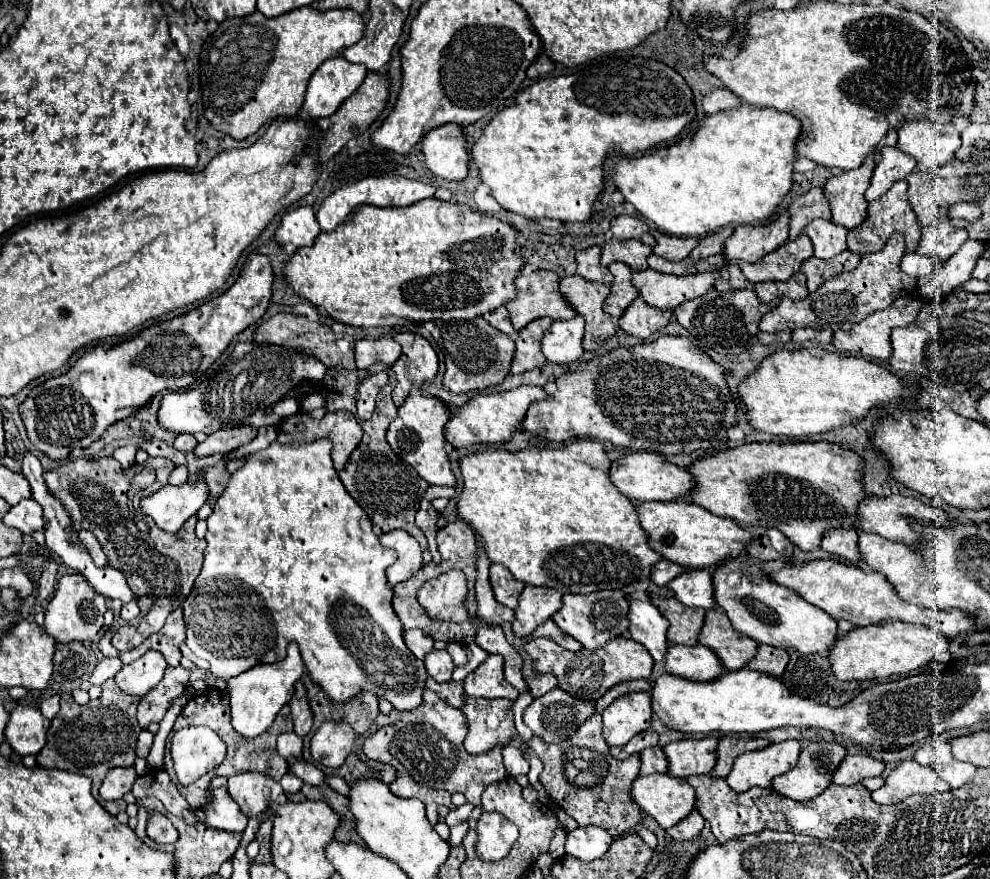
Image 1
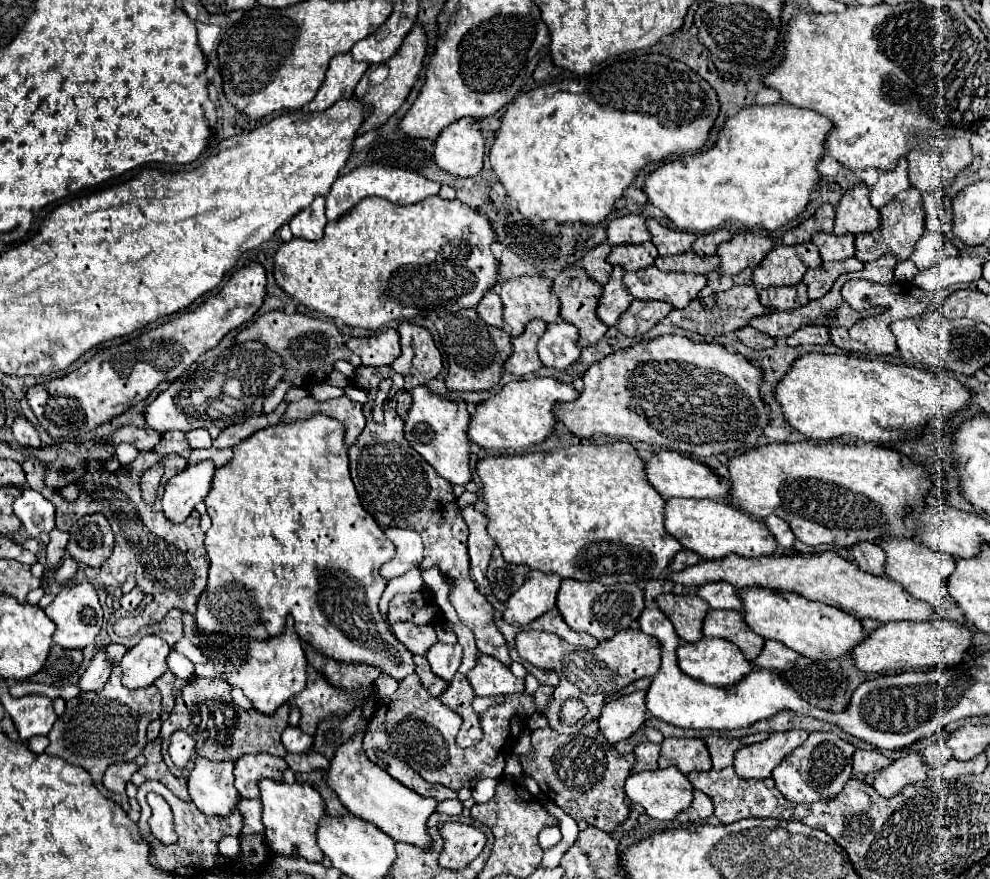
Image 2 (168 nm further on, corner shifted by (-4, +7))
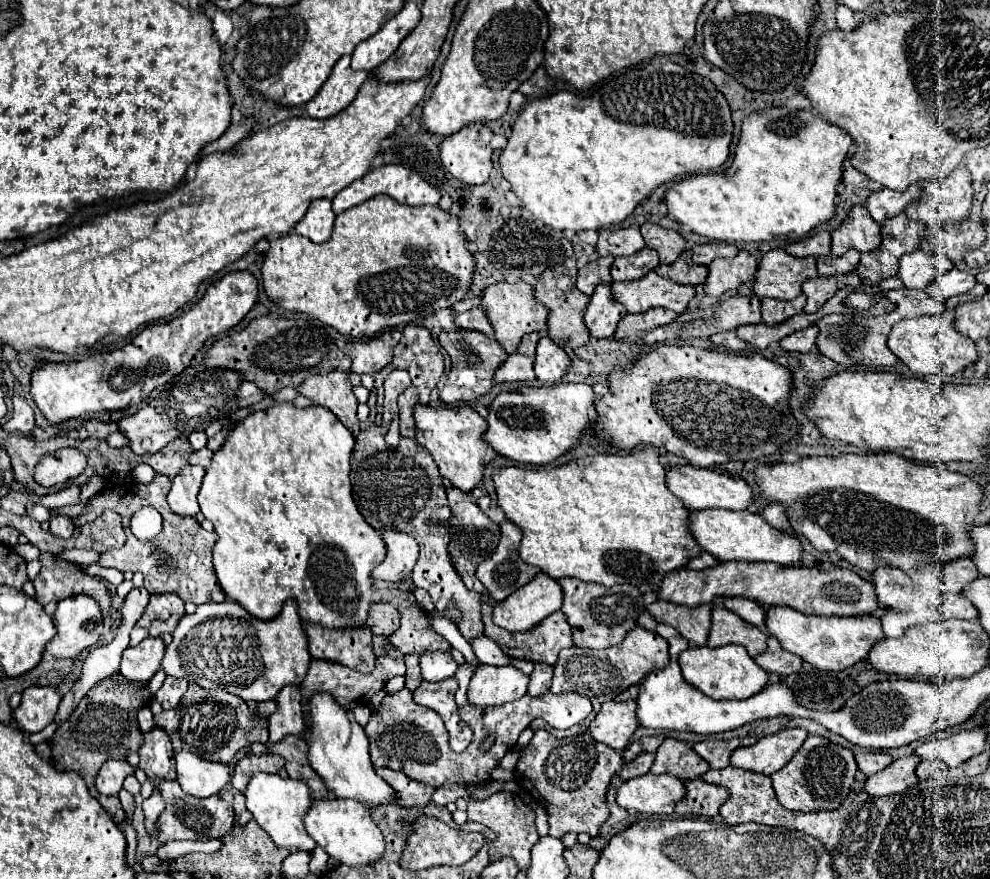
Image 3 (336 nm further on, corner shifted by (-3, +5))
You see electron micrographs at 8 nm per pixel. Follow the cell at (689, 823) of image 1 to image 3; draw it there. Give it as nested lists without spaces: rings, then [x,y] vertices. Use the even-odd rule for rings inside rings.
[[[700,780],[686,782],[686,798],[676,804],[676,816],[698,816],[698,818],[714,818],[718,808],[728,798],[728,790],[706,784]]]

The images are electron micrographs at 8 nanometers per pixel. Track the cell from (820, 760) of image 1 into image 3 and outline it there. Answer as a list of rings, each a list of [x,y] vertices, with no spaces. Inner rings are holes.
[[[808,736],[800,750],[792,756],[792,760],[774,772],[772,786],[776,790],[778,802],[788,810],[800,812],[818,812],[818,810],[834,810],[848,796],[850,786],[856,774],[854,754],[848,748],[832,744],[822,736]]]

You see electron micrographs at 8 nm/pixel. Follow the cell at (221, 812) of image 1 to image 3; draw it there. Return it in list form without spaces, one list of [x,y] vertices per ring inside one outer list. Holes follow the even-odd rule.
[[[176,752],[176,772],[182,790],[194,798],[210,798],[224,790],[230,782],[228,764],[208,762],[192,752]]]

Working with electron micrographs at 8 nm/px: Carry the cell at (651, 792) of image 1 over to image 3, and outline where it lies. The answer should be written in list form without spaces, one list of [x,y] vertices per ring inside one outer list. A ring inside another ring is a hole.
[[[646,774],[622,782],[616,792],[616,802],[626,810],[672,816],[676,802],[684,796],[686,786],[674,774]]]

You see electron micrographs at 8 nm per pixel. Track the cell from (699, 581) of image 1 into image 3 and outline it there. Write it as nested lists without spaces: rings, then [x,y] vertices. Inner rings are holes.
[[[734,596],[734,598],[722,598],[722,606],[732,610],[734,614],[738,614],[742,620],[750,622],[752,626],[758,626],[758,628],[764,628],[764,608],[748,598],[742,598],[742,596]]]

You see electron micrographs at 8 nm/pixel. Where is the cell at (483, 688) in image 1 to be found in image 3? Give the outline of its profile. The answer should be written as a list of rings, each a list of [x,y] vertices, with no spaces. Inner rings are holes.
[[[480,664],[468,684],[468,702],[478,706],[500,706],[522,698],[528,690],[528,676],[514,666]]]

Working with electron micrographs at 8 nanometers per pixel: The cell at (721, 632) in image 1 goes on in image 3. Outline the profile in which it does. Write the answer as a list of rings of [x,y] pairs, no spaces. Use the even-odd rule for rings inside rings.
[[[714,606],[708,646],[718,648],[726,644],[740,644],[754,658],[766,650],[766,634],[760,628],[744,622],[734,612],[722,606]]]

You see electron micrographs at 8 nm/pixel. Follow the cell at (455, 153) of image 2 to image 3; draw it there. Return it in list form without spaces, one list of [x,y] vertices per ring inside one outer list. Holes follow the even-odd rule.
[[[468,124],[440,144],[444,168],[466,184],[484,184],[492,170],[492,130],[486,124]]]

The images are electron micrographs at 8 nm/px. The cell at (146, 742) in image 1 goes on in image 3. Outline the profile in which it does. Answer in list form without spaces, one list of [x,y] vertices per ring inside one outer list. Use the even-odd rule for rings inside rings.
[[[144,708],[144,710],[138,712],[138,724],[140,724],[142,732],[148,732],[148,730],[154,728],[154,716],[152,716],[150,708]]]

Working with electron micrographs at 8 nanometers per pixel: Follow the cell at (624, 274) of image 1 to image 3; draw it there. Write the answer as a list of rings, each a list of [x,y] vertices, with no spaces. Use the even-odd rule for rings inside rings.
[[[612,284],[596,286],[590,304],[584,314],[584,322],[594,338],[610,338],[616,332],[616,324],[628,310],[612,298]]]

